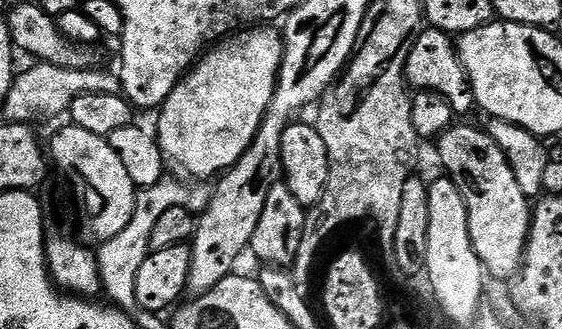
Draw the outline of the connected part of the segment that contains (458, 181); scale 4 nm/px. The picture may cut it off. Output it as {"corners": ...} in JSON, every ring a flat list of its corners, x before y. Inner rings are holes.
{"corners":[[454,123,436,138,437,153,441,156,441,165,449,180,459,187,463,199,467,203,469,212,469,226,471,227,471,243,479,255,481,264,485,266,486,274,490,278,505,277,511,279,521,267,521,260,525,258,525,244,529,238,529,224,533,222,531,212,531,198,523,195,523,187,519,187,515,179,515,171,511,171,511,163,507,163,507,155,499,151,499,143,491,139,484,128,476,129,473,125]]}

